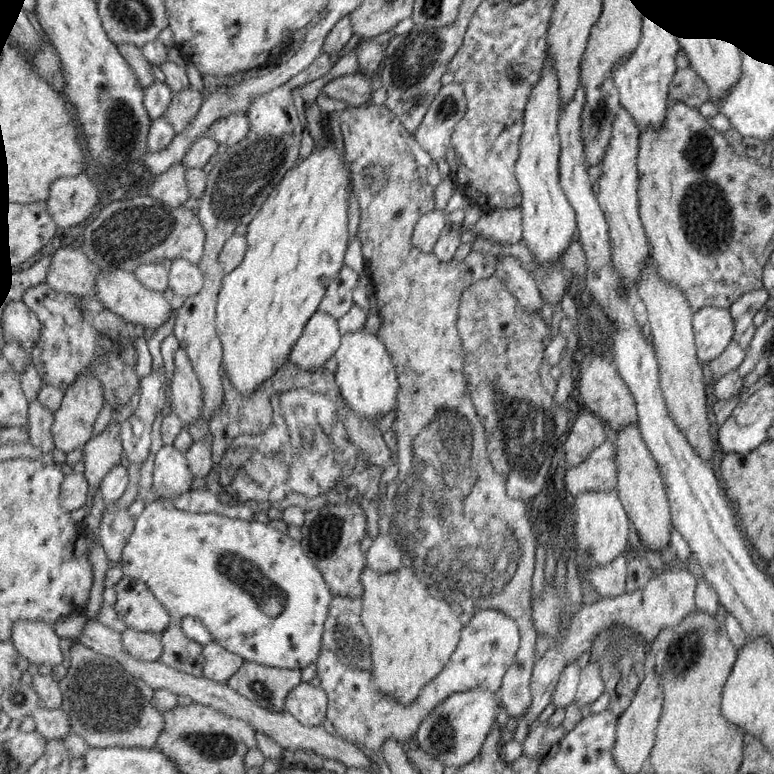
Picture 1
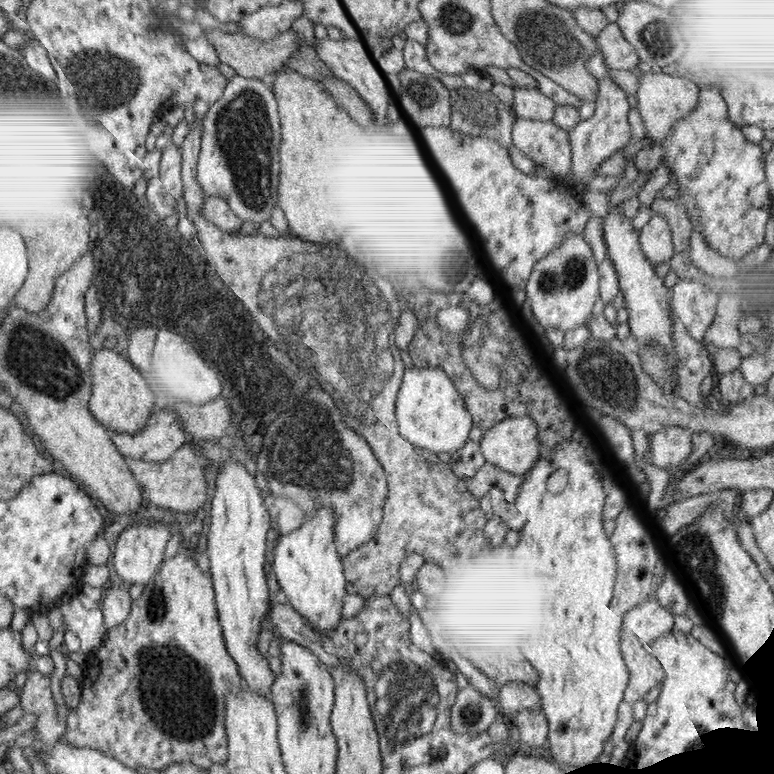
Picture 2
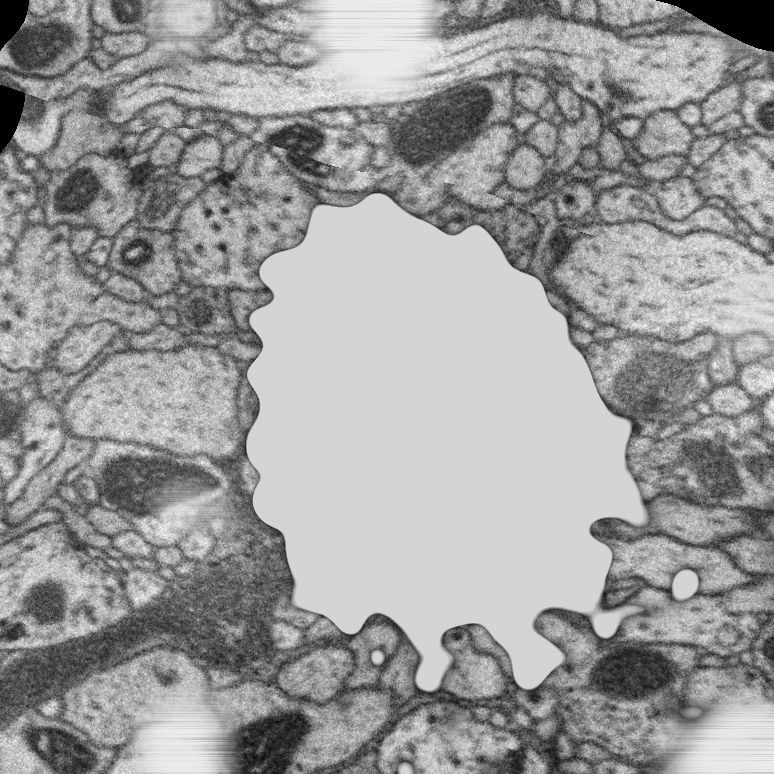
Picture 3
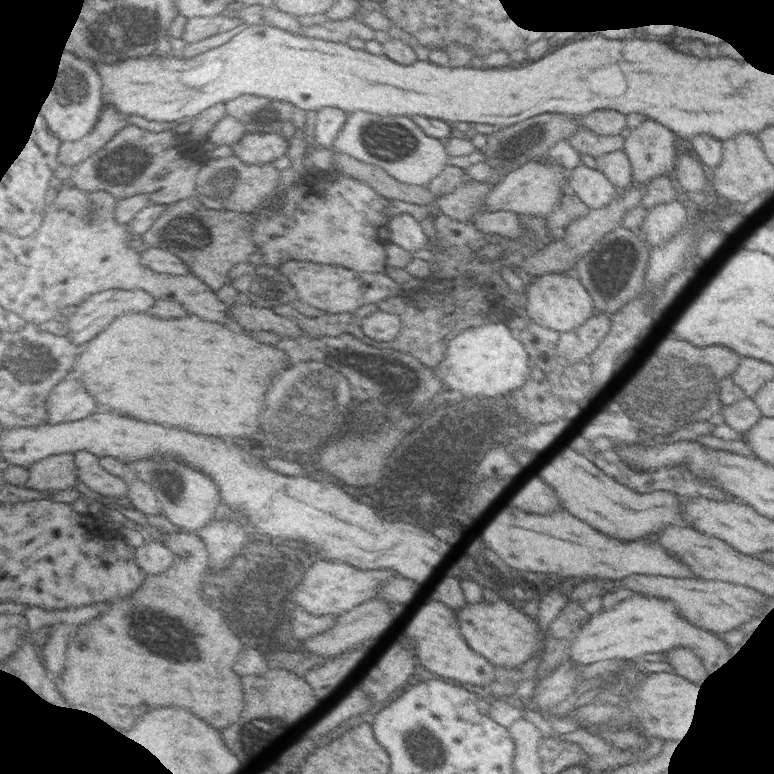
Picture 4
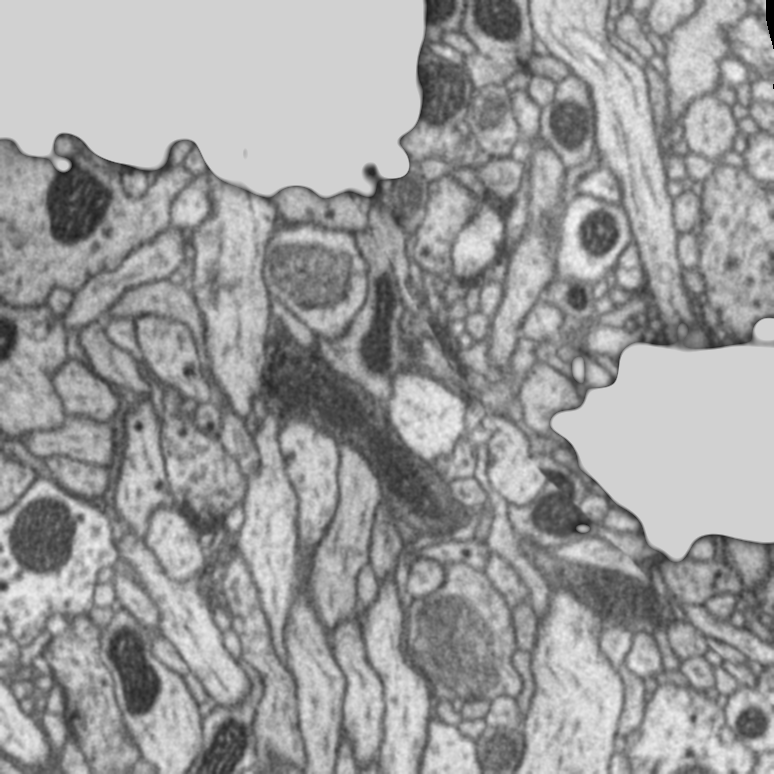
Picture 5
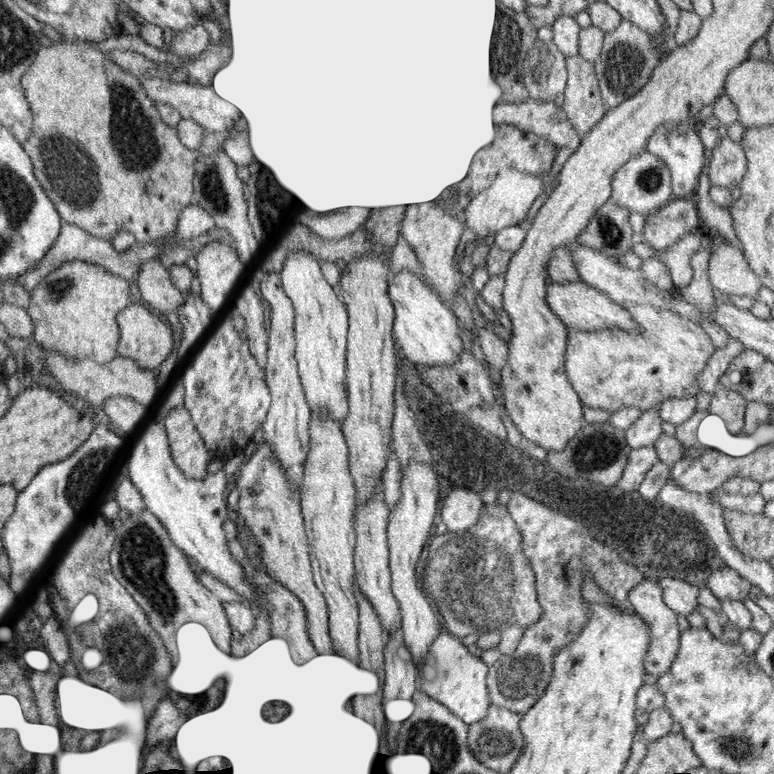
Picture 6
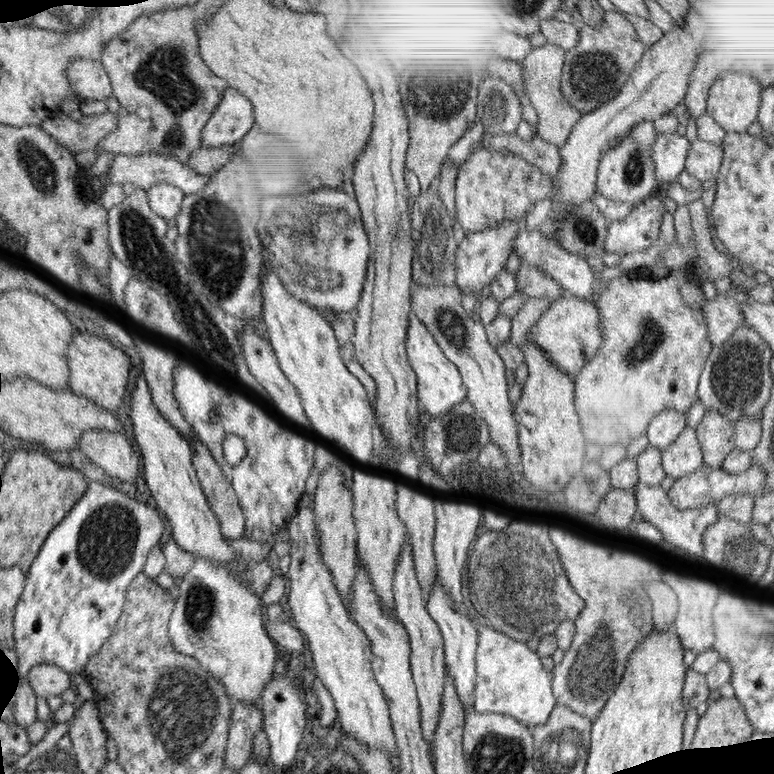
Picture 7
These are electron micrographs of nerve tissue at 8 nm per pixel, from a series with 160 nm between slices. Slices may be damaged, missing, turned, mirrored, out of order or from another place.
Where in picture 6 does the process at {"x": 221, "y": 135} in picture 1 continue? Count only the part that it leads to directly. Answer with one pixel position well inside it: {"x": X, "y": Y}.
{"x": 681, "y": 597}

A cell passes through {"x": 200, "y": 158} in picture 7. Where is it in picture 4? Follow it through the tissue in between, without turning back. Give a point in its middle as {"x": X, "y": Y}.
{"x": 168, "y": 646}

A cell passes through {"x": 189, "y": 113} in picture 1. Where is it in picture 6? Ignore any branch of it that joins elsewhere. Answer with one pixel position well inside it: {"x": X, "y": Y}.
{"x": 759, "y": 537}

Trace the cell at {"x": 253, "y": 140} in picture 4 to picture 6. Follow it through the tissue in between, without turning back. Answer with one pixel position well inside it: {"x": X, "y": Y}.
{"x": 565, "y": 31}

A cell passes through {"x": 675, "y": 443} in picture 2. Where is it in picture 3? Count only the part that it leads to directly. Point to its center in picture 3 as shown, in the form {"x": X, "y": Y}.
{"x": 531, "y": 92}

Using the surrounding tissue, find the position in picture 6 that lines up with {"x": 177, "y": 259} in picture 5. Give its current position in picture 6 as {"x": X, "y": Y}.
{"x": 240, "y": 203}

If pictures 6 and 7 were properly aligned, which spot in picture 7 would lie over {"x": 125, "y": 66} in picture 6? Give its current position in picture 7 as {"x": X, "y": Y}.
{"x": 47, "y": 148}

